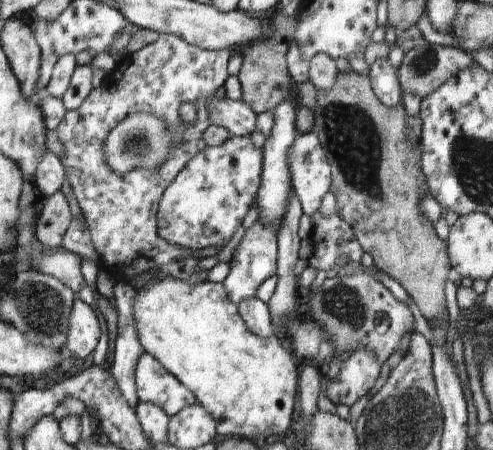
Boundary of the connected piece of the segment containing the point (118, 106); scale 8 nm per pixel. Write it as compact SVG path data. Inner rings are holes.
M160 34L160 37L154 43L127 54L123 59L118 60L118 64L110 73L102 74L101 86L88 94L86 101L78 110L68 111L63 121L55 129L60 143L64 145L64 154L60 157L61 164L73 189L73 194L78 200L94 247L101 258L102 266L103 268L120 269L118 273L124 273L128 282L133 276L150 273L150 271L158 273L155 278L158 280L172 278L189 284L209 281L208 271L198 268L198 262L202 258L194 257L190 248L170 243L159 235L158 211L159 203L162 201L167 187L175 181L187 163L199 151L208 146L203 139L203 135L212 124L209 119L210 99L214 97L214 93L222 87L222 83L229 76L229 73L226 73L226 65L229 64L228 59L233 53L234 49L232 48L230 50L210 51L189 45L180 36ZM186 102L194 103L197 109L197 119L193 125L186 125L178 114L180 105ZM140 112L152 114L154 117L164 120L171 135L175 136L171 139L173 146L167 155L167 160L164 160L159 168L154 170L136 168L123 174L109 166L105 159L104 143L107 135L124 118L127 118L130 114Z

